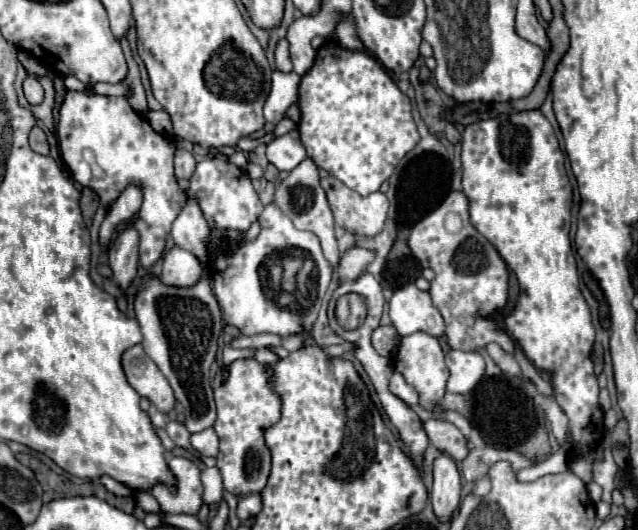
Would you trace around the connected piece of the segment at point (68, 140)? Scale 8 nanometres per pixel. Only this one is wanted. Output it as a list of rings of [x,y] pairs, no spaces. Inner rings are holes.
[[[67,91],[59,109],[57,139],[61,157],[67,163],[73,179],[83,187],[93,189],[107,209],[129,185],[137,185],[141,189],[143,205],[137,217],[127,225],[135,227],[139,233],[141,267],[149,269],[153,263],[157,263],[165,251],[173,221],[189,201],[173,171],[173,155],[179,147],[179,137],[157,133],[145,117],[133,111],[125,97]]]

